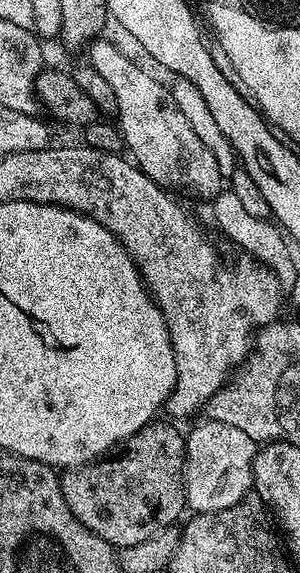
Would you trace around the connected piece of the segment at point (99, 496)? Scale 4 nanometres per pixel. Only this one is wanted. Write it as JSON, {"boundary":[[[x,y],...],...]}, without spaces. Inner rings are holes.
{"boundary":[[[161,420],[150,421],[124,442],[118,457],[109,455],[60,474],[63,499],[67,499],[71,515],[108,545],[124,547],[143,543],[143,539],[151,539],[159,530],[176,526],[177,516],[186,512],[186,434],[168,425],[173,424],[168,420]]]}

